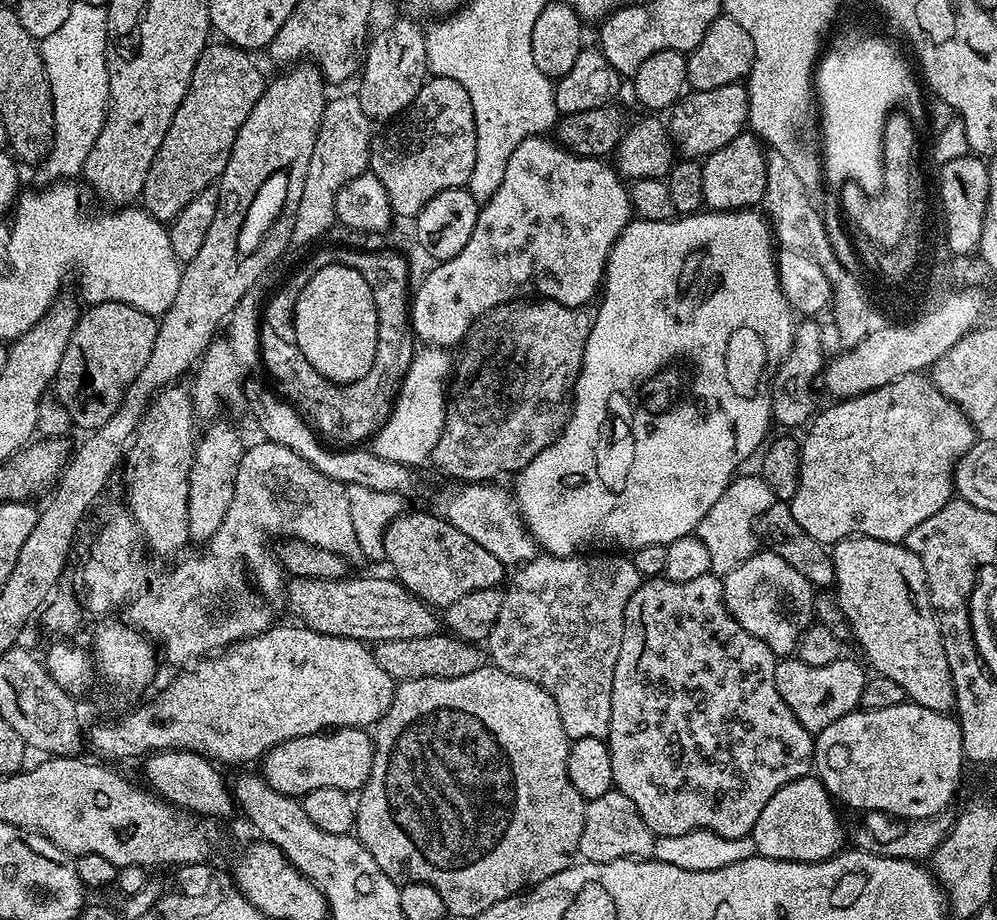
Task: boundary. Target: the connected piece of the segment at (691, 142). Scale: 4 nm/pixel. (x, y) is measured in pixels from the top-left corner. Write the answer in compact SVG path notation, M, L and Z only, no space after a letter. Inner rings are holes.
M737 82L705 92L689 91L676 101L670 115L670 131L675 147L679 151L681 148L683 155L688 158L709 156L714 154L714 150L722 150L726 142L734 142L734 138L738 138L749 127L747 87Z

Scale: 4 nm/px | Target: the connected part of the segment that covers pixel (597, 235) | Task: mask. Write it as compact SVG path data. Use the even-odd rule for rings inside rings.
M547 135L531 136L526 138L510 154L510 162L506 162L506 178L502 178L502 186L494 190L494 194L488 200L483 201L480 213L478 214L478 226L474 226L474 234L470 234L470 242L466 242L462 254L458 254L449 260L441 260L435 265L436 269L425 278L420 284L420 289L415 289L410 300L412 310L412 330L413 333L425 345L451 349L451 344L456 344L472 328L475 320L480 320L484 315L495 313L501 306L511 305L521 298L543 298L553 300L567 308L582 308L591 305L591 300L597 299L604 283L604 274L608 270L608 255L614 246L614 242L622 234L626 225L632 223L634 219L634 209L632 207L632 197L630 188L622 179L619 172L607 159L594 156L577 156L574 152L569 152L563 144Z

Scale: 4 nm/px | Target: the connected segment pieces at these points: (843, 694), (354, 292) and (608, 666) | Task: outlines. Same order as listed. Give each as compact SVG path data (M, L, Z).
M780 658L776 661L774 682L782 702L790 706L794 718L802 722L804 729L815 734L826 730L830 722L838 722L838 718L860 708L862 690L866 683L865 665L860 664L842 658L838 662L830 662L830 666L806 666L806 662L795 658Z
M335 262L322 266L322 270L318 270L314 278L306 282L306 286L302 286L302 294L298 294L298 302L292 312L291 335L298 350L302 350L306 362L310 362L318 374L333 384L353 384L361 380L370 366L374 366L374 354L380 337L378 310L374 306L374 294L366 278L362 278L362 274L350 266Z
M540 554L519 565L503 589L502 611L498 613L498 622L494 622L494 630L490 630L486 641L486 656L491 667L526 678L551 694L558 706L558 714L562 714L562 726L569 741L578 738L602 740L612 729L610 698L614 690L614 666L618 662L618 650L622 650L626 602L630 602L634 590L638 590L642 583L638 570L634 570L627 555L584 555L588 554Z

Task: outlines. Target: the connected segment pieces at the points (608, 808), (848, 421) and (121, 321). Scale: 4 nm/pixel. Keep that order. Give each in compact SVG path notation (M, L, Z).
M615 790L602 794L602 798L587 801L584 806L584 825L579 855L589 864L605 864L615 860L646 860L652 856L656 836L642 822L638 806Z
M920 374L904 376L893 384L833 404L833 408L821 411L811 421L808 437L803 437L800 445L800 481L790 501L794 522L825 546L857 536L907 541L914 526L926 522L930 514L938 514L953 499L956 464L977 443L975 428L957 404L947 400L931 379Z
M107 300L101 304L85 307L81 311L80 319L74 326L74 334L70 334L70 342L66 342L62 362L58 362L54 381L54 395L62 402L62 406L66 406L72 423L77 429L100 428L102 422L106 422L106 418L110 418L110 414L118 410L126 390L134 382L134 378L138 378L142 366L146 366L146 358L150 358L150 350L154 350L157 323L157 317L150 315L149 312L143 312L117 300Z

